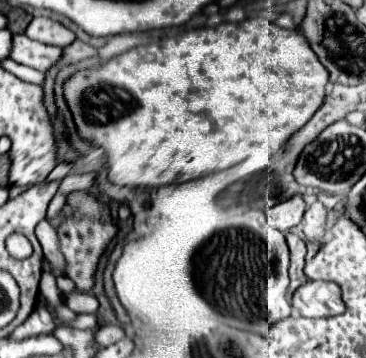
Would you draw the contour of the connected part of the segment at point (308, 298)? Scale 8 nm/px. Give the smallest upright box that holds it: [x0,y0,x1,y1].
[292,281,344,319]

